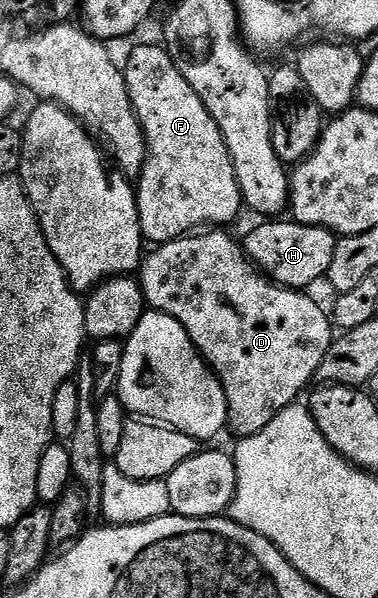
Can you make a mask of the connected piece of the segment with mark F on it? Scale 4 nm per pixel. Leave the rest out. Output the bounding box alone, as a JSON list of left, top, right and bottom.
[122,44,242,246]

